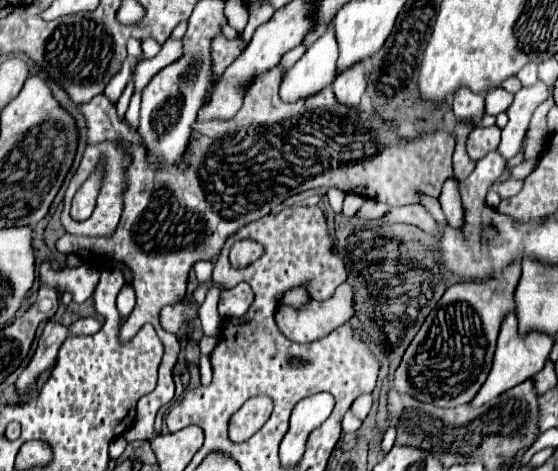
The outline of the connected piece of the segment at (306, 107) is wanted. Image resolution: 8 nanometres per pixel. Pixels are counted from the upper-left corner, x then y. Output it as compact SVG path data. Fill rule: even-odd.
M274 67L272 71L264 73L248 87L242 109L230 121L194 123L192 137L196 139L198 145L184 175L176 173L176 165L160 171L148 169L146 151L140 145L138 133L132 131L124 123L124 119L118 119L114 103L110 103L106 95L98 95L90 103L84 103L80 107L80 113L84 115L86 127L88 127L88 143L104 143L104 141L124 143L124 149L132 155L132 163L126 169L126 189L122 193L124 211L116 233L110 237L76 237L76 235L64 233L56 241L56 251L72 253L82 263L92 263L92 265L102 263L104 267L120 267L120 271L124 273L124 281L130 287L134 287L136 307L126 319L124 327L120 327L118 339L130 341L144 323L152 323L164 347L164 355L158 369L158 385L152 393L140 399L136 409L136 421L124 433L126 441L136 441L136 439L152 441L152 425L154 425L156 411L160 409L160 405L166 405L174 397L172 369L178 357L178 337L162 329L160 311L162 307L184 299L188 273L196 261L212 259L214 255L218 255L222 251L224 241L230 235L234 235L244 225L268 215L276 205L280 205L282 201L286 201L288 197L300 191L314 189L314 187L336 187L336 189L342 189L344 193L358 193L362 197L382 201L390 207L398 207L398 205L418 203L416 191L422 191L430 197L438 197L442 183L452 175L454 137L450 133L436 131L436 133L418 137L408 145L398 145L394 133L390 131L382 115L372 113L370 117L360 109L352 111L352 107L344 107L336 103L330 87L302 101L282 103L278 97L280 81L282 81L282 71L280 67Z

